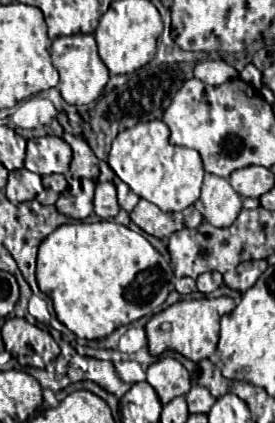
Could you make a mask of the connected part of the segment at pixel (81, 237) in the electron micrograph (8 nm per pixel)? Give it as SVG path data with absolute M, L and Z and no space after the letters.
M102 220L94 224L74 222L56 228L50 236L42 240L37 254L36 280L38 288L50 296L56 318L68 330L72 330L78 338L104 340L118 326L158 312L170 292L168 284L172 280L172 268L142 234L132 232L122 224L116 224L112 220Z

